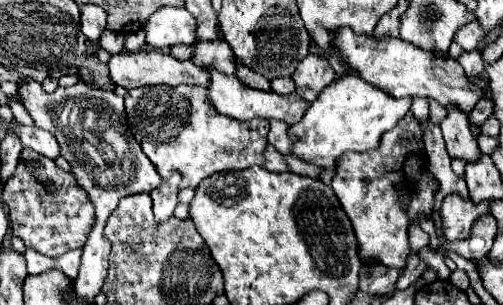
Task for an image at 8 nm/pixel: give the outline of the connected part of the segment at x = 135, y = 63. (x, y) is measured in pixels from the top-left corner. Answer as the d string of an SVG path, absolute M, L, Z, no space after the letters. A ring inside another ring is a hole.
M139 50L139 52L127 52L127 54L115 54L109 60L109 76L117 86L123 86L127 90L131 88L141 88L141 86L157 86L157 84L199 84L199 86L209 86L211 78L209 74L195 66L191 60L177 60L171 54L165 54L161 50Z

